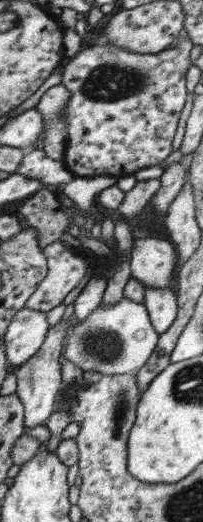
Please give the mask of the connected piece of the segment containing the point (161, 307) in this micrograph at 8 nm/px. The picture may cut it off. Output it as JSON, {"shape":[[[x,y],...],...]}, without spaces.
{"shape":[[[145,287],[144,304],[157,333],[167,331],[175,321],[178,305],[174,289]]]}

